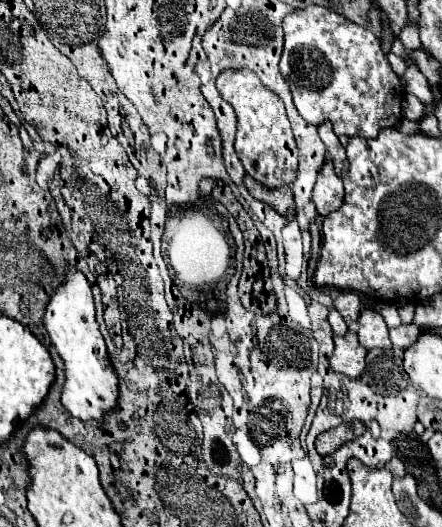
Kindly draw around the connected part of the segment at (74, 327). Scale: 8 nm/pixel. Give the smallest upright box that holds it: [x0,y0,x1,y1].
[44,268,118,426]

